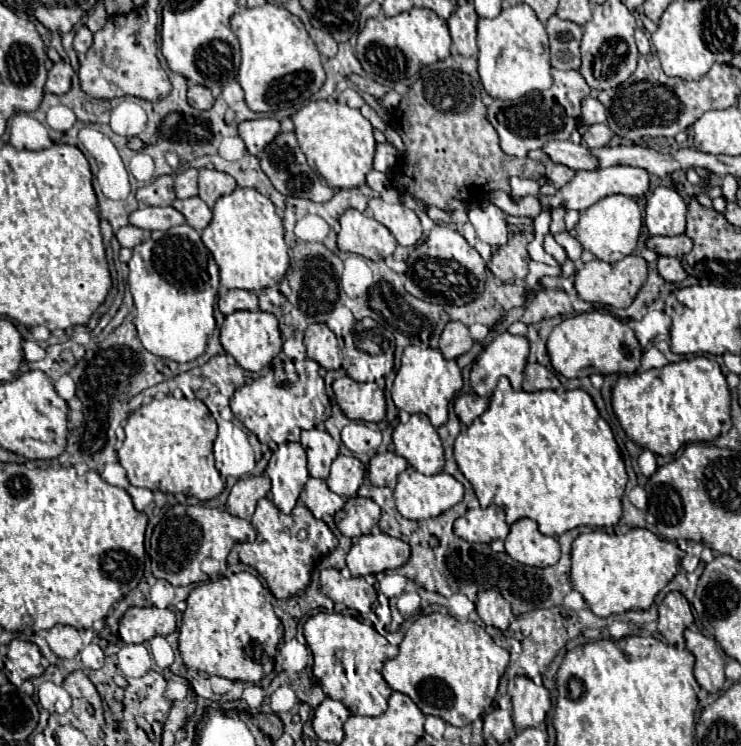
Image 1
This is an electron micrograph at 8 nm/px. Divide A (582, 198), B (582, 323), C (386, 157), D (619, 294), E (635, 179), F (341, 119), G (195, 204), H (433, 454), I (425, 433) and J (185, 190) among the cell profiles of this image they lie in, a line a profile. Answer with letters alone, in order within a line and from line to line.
A E
B
C
D
F
G
H I
J

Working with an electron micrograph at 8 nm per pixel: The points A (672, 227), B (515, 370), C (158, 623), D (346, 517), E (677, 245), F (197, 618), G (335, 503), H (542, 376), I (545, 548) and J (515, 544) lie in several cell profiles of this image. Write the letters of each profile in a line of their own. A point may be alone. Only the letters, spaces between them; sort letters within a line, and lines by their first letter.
A
B
C
D
E
F
G
H
I J

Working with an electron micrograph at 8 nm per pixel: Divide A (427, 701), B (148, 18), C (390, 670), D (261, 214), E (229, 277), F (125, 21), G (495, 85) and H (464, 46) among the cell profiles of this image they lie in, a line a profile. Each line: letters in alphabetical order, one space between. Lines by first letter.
A C
B F
D E
G
H

